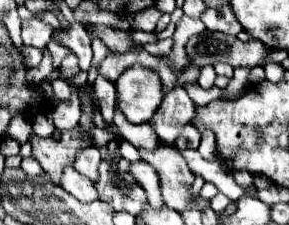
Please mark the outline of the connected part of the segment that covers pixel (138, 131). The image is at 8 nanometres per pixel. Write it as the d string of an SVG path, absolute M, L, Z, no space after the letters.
M115 111L115 119L113 119L119 135L129 141L131 145L135 145L137 149L155 149L159 137L155 135L155 131L151 129L149 123L141 123L141 125L131 125L125 115L121 115L121 111Z

